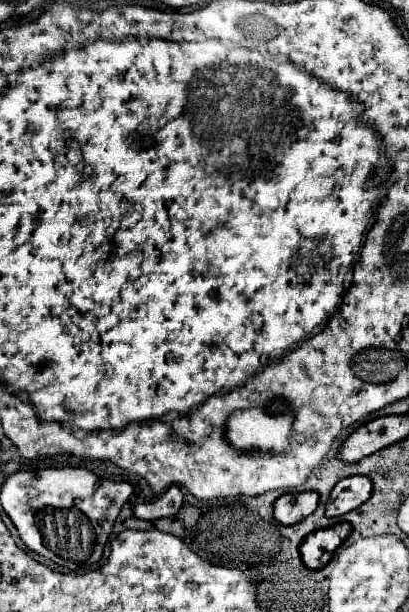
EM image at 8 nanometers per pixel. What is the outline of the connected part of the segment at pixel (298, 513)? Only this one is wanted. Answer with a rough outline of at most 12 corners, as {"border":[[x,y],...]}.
{"border":[[316,491],[286,493],[274,517],[298,523],[318,507]]}

